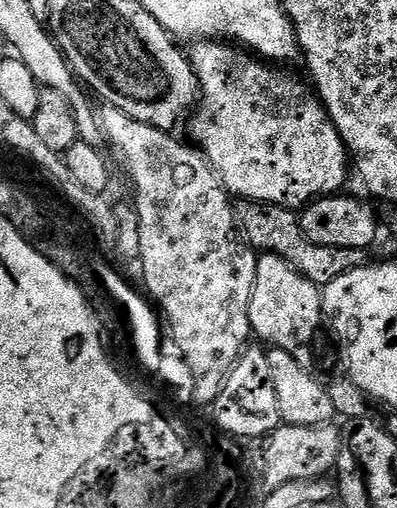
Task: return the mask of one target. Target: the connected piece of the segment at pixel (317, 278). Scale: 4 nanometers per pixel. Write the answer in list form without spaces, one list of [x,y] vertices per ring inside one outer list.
[[[251,201],[245,202],[243,206],[244,208],[239,208],[238,219],[242,224],[243,234],[253,248],[260,253],[282,257],[298,273],[302,273],[302,277],[306,277],[321,289],[327,287],[330,281],[342,277],[342,273],[350,273],[369,262],[368,251],[330,249],[326,245],[314,245],[314,241],[306,237],[299,214],[293,208]]]

